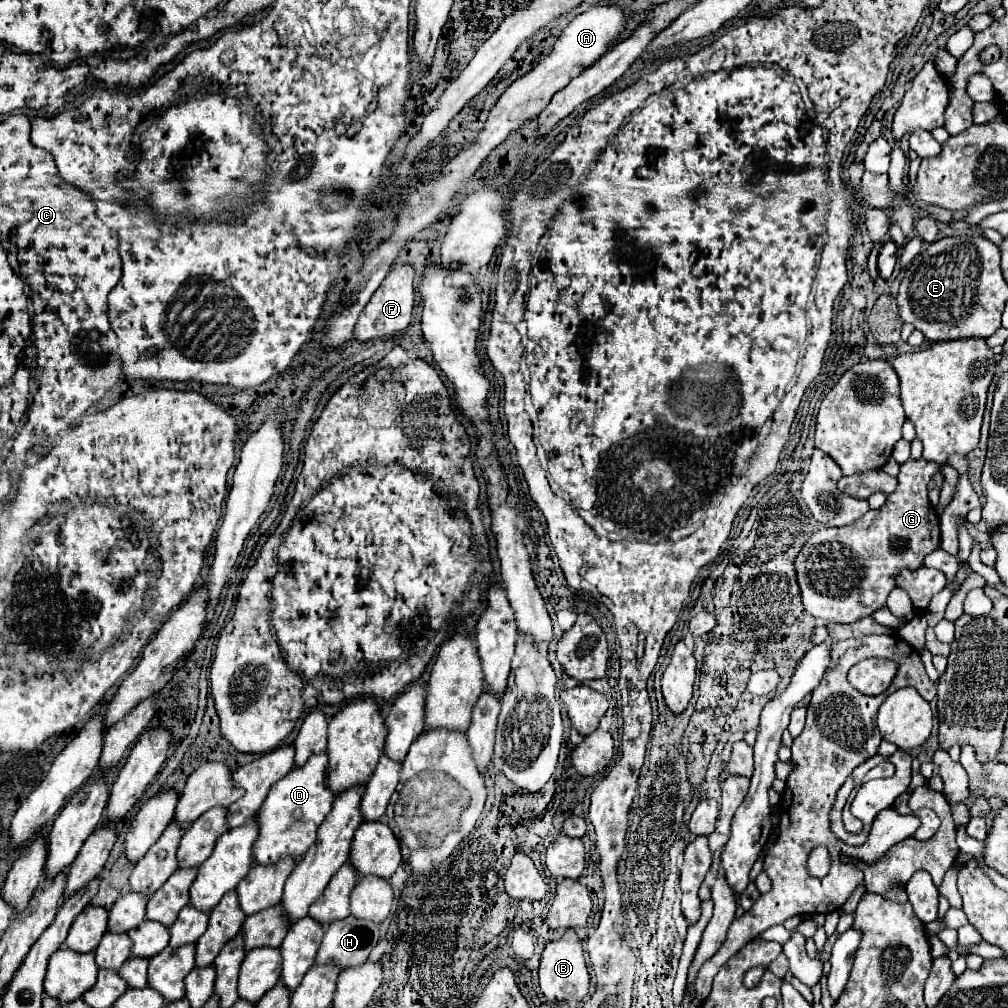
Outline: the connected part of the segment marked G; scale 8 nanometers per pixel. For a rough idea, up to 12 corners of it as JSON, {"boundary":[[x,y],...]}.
{"boundary":[[908,460],[878,510],[820,528],[794,558],[804,610],[854,622],[940,548]]}

